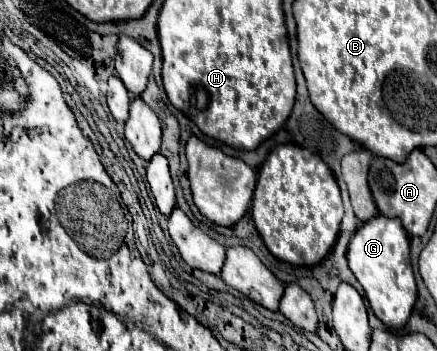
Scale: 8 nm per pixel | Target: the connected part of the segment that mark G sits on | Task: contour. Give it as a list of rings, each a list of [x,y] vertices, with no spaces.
[[[379,214],[367,220],[353,234],[347,250],[347,260],[351,272],[363,286],[375,316],[389,328],[405,326],[417,300],[417,286],[409,258],[409,236],[403,230],[399,218],[387,218]]]

